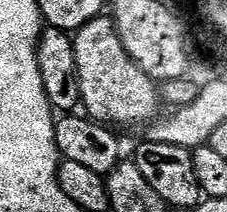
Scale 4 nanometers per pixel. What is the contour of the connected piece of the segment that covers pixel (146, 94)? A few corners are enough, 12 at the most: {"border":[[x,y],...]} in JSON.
{"border":[[111,17],[75,31],[87,117],[147,124],[157,83],[126,52]]}

